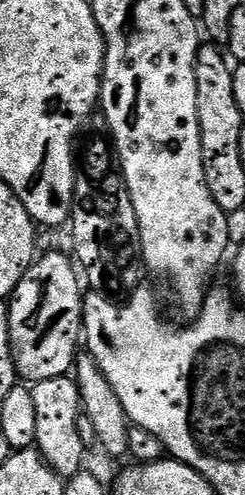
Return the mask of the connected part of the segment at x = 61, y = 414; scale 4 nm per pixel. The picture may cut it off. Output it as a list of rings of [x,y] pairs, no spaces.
[[[73,376],[53,377],[33,382],[30,389],[32,403],[36,407],[36,439],[34,444],[53,473],[63,479],[75,477],[83,472],[82,460],[88,453],[88,447],[80,439],[78,418],[82,413],[82,400]]]

